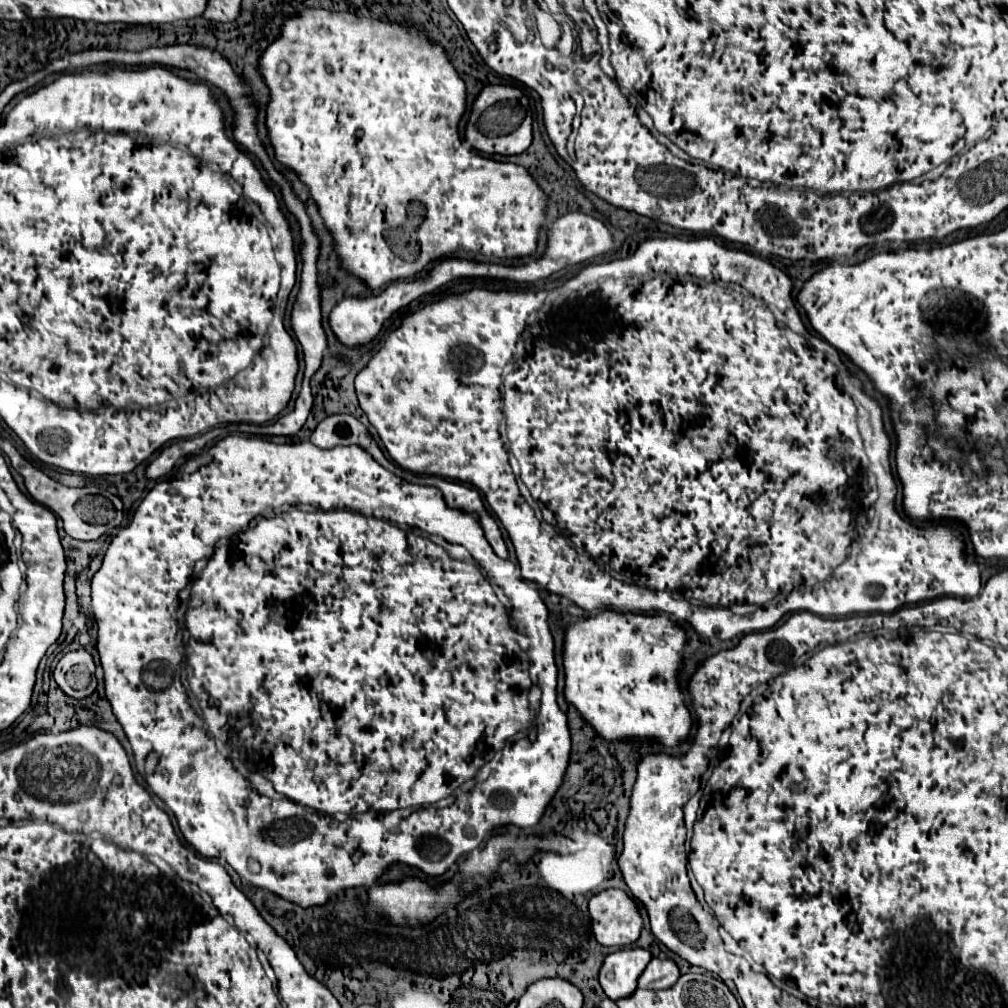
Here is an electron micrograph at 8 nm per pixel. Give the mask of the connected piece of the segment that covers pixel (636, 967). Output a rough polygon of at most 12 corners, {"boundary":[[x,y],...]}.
{"boundary":[[627,947],[607,955],[599,983],[611,1001],[633,995],[651,953]]}

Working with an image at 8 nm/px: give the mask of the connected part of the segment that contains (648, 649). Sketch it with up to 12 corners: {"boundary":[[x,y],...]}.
{"boundary":[[599,611],[565,631],[565,697],[603,739],[677,747],[685,633]]}

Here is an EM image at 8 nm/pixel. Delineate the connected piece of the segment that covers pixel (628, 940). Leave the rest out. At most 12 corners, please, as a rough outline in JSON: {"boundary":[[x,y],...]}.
{"boundary":[[621,889],[589,901],[591,929],[605,947],[639,939],[643,919]]}

